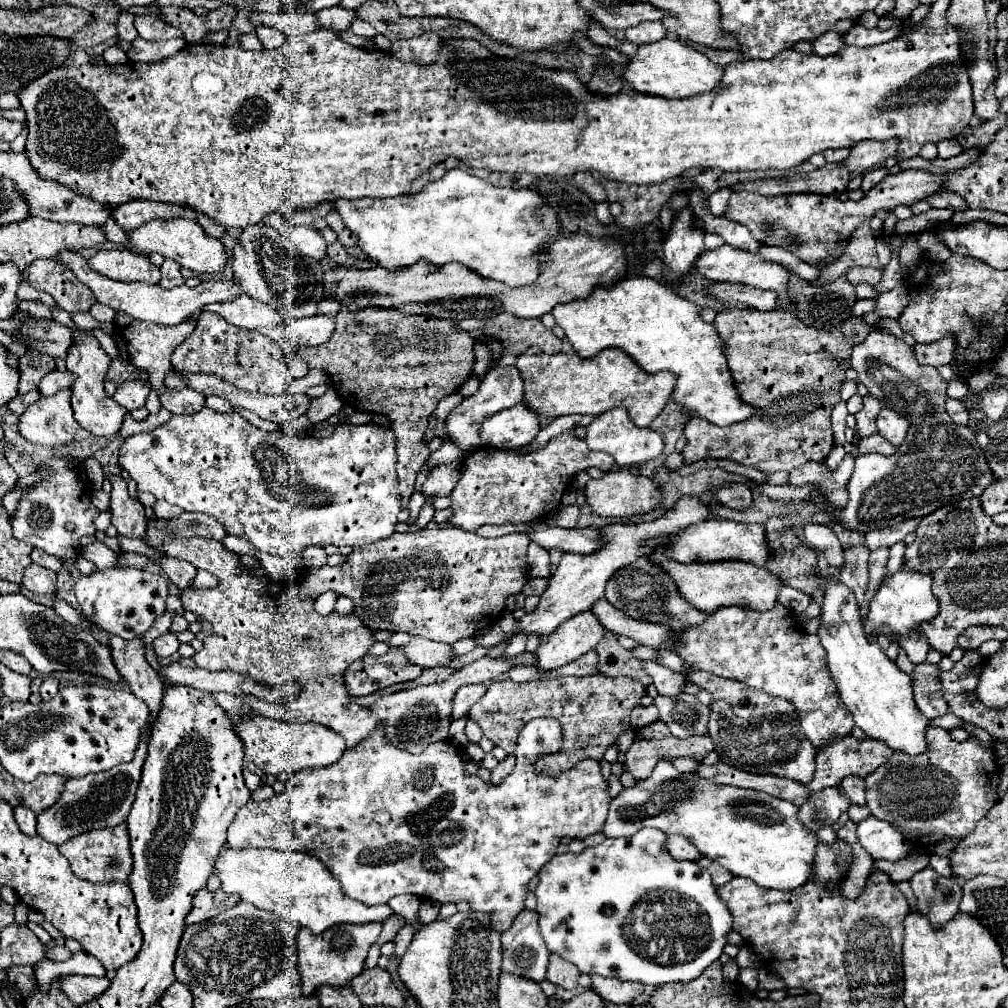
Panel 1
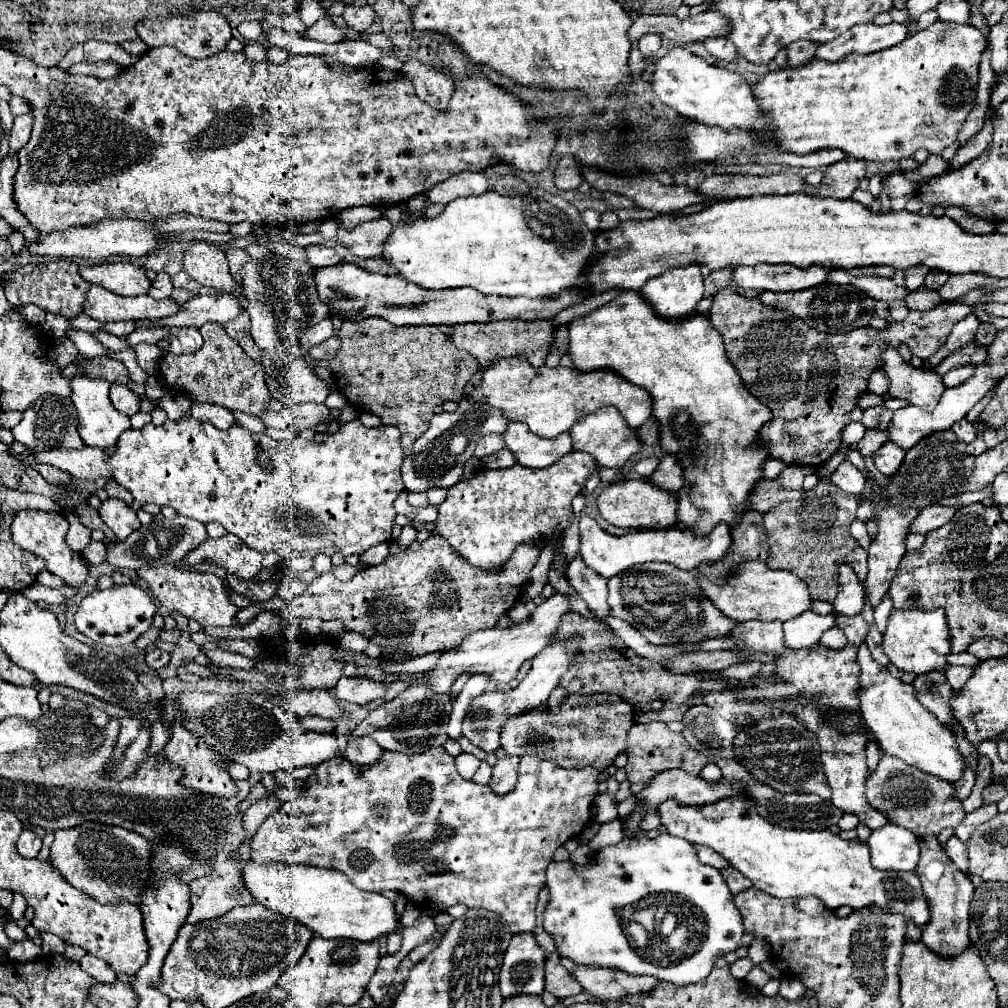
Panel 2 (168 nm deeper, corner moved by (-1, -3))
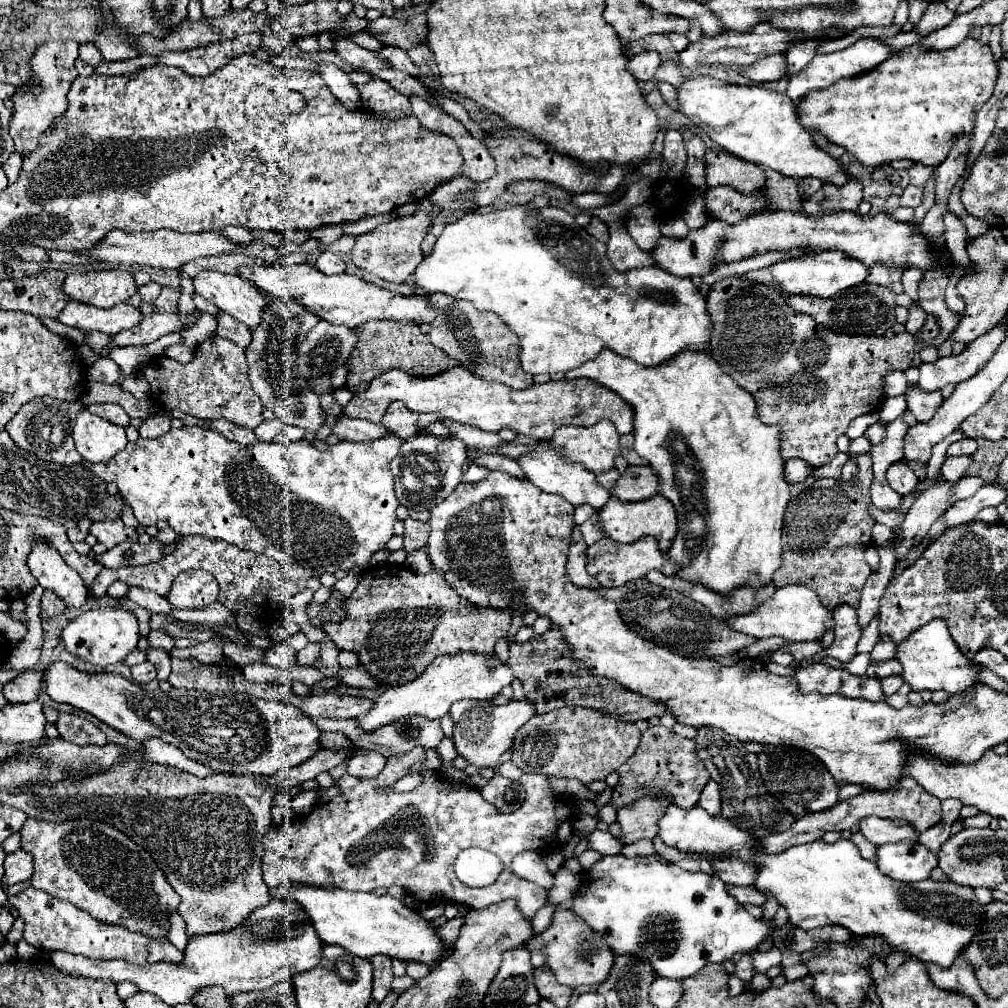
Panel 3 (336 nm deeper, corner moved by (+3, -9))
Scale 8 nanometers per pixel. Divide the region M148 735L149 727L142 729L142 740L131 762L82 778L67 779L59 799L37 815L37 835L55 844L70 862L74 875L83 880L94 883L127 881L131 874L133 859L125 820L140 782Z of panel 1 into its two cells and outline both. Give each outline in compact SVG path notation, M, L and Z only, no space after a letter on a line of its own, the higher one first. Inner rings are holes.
M149 727L142 729L142 740L131 762L114 766L114 769L89 774L82 778L70 778L64 783L59 799L37 815L37 835L60 847L80 834L112 828L125 823L135 800L140 782L142 765L147 755Z
M125 823L112 828L91 830L67 840L58 847L63 857L68 859L74 875L94 883L127 881L131 874L133 859L131 854L130 837Z

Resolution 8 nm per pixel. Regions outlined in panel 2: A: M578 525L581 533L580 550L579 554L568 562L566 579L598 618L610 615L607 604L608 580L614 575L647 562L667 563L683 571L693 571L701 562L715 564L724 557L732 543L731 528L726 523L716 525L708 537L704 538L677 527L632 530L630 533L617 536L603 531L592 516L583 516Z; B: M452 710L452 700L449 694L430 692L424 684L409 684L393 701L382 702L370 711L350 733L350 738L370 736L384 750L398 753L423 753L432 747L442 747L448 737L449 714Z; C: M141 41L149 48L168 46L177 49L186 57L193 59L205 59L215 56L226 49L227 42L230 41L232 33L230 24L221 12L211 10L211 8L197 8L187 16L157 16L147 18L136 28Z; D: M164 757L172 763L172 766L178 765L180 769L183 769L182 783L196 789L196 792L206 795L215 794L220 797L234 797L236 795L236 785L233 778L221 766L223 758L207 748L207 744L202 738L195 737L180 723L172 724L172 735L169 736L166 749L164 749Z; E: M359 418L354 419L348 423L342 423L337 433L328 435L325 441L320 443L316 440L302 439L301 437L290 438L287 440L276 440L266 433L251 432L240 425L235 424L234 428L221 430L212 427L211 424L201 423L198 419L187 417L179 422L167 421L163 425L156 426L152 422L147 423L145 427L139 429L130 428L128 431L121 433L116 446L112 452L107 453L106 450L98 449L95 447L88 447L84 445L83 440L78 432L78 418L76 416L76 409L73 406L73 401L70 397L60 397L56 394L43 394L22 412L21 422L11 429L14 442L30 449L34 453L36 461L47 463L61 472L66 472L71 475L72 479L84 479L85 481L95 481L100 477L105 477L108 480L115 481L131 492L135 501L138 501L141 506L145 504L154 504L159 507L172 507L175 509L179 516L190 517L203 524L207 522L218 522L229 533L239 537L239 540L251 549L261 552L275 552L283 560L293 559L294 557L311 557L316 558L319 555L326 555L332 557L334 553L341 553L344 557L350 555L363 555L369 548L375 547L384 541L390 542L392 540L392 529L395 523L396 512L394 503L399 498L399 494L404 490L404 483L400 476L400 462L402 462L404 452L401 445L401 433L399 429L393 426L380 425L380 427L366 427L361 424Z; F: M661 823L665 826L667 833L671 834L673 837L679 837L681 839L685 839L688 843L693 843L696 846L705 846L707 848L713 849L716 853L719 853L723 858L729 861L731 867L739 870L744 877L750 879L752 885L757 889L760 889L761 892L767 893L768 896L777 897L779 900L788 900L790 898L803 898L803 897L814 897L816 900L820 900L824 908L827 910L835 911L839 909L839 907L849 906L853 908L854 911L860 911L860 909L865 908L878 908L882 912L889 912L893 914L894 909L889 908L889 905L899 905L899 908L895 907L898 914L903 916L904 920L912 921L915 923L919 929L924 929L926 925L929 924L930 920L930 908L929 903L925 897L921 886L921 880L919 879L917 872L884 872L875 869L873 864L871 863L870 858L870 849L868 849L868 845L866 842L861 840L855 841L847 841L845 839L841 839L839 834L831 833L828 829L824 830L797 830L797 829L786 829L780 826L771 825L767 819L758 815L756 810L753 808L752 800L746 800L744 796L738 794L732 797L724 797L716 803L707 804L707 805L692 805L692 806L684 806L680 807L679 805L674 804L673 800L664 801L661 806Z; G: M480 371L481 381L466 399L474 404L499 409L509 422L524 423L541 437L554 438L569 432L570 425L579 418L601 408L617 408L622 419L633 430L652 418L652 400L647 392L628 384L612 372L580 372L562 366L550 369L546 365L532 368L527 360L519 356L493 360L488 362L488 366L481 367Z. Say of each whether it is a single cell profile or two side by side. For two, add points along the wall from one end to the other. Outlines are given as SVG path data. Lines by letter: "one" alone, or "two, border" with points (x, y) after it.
A: two, border (579, 553), (582, 560), (588, 566), (608, 579)
B: one
C: one
D: one
E: two, border (85, 446), (80, 448), (52, 447), (34, 453)
F: one
G: one

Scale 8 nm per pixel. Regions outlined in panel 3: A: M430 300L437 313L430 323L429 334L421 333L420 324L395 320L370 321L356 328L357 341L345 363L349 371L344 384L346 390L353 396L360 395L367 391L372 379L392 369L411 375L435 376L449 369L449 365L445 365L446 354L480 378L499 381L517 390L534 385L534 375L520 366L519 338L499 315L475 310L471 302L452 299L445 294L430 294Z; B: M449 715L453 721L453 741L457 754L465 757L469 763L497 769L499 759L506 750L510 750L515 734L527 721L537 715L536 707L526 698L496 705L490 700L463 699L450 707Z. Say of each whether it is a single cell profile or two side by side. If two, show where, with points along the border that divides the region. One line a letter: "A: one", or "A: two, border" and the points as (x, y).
A: two, border (429, 334), (429, 340), (445, 354)
B: one

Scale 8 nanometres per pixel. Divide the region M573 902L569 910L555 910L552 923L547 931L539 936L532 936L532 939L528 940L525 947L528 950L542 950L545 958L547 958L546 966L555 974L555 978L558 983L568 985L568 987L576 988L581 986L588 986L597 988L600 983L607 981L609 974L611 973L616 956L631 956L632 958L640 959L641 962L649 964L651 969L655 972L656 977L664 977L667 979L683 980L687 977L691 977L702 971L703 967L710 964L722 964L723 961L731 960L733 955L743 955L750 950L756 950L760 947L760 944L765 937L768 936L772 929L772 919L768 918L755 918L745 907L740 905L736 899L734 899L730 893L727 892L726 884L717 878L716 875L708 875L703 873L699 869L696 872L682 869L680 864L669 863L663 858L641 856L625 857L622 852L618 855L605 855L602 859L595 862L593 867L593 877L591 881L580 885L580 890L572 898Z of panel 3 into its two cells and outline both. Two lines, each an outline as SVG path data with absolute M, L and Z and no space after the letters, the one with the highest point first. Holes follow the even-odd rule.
M622 852L603 856L595 862L591 881L580 885L572 900L569 910L604 940L614 956L640 959L651 966L656 977L667 979L683 980L699 973L705 966L722 964L733 955L756 950L773 926L771 918L751 915L727 892L726 884L716 875L708 875L699 869L696 872L682 869L680 864L656 856L629 859Z
M555 910L547 931L532 936L525 947L528 950L542 950L547 958L546 966L553 971L557 982L572 988L579 985L597 988L600 983L607 981L616 959L604 940L570 910Z

